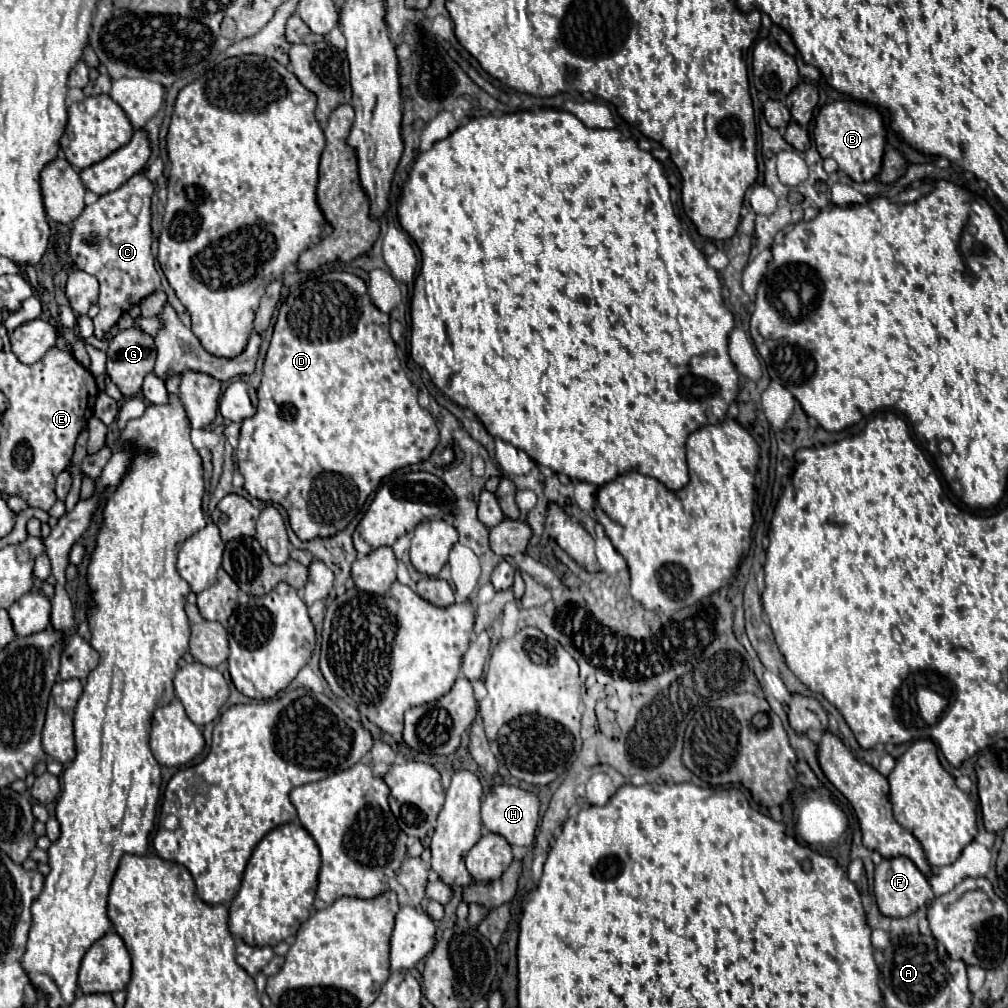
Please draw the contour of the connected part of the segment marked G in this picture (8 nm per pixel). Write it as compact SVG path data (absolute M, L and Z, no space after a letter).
M128 328L114 336L106 354L106 372L110 380L120 388L120 392L126 398L140 394L144 378L154 370L154 338L140 328Z

